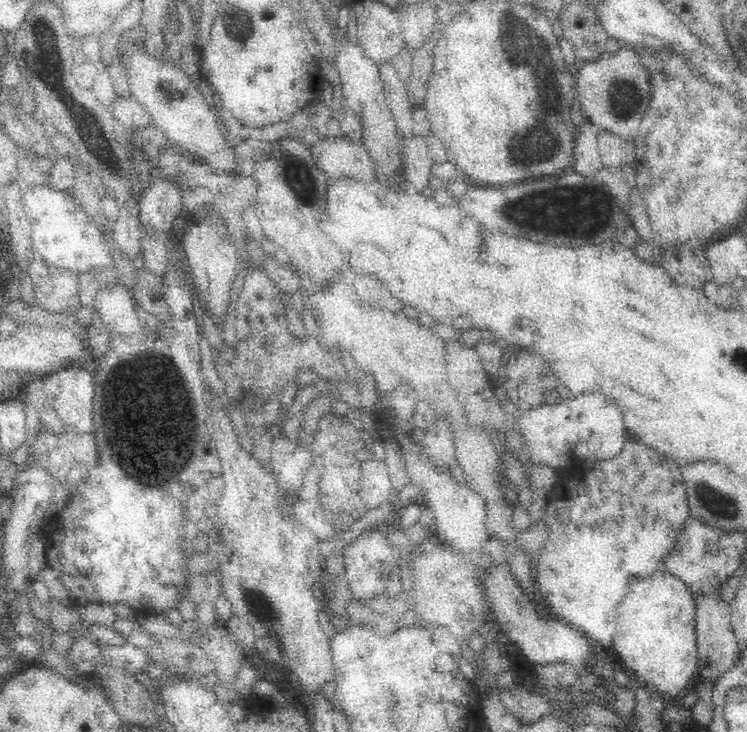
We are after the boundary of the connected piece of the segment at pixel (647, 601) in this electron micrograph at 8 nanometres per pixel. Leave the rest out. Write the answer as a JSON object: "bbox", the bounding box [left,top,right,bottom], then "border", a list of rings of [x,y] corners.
{"bbox":[610,570,699,702],"border":[[[656,570],[652,576],[634,578],[634,582],[630,582],[626,598],[616,608],[618,626],[610,652],[616,662],[635,674],[635,680],[638,681],[642,692],[652,692],[666,702],[682,699],[699,678],[695,595],[681,578],[674,578],[672,574]]]}

